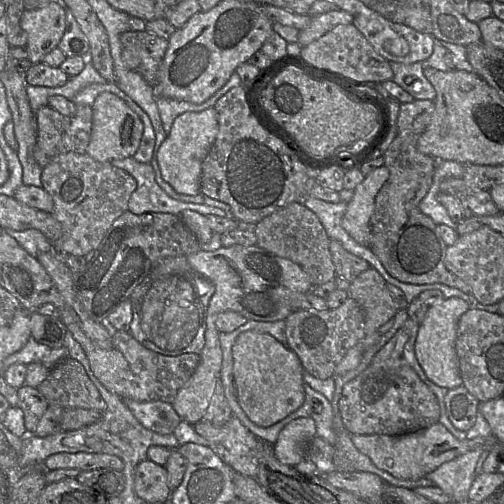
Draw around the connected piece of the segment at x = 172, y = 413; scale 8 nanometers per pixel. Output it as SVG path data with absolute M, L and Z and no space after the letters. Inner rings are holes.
M123 399L136 419L147 429L161 435L173 434L182 421L172 405L163 401Z

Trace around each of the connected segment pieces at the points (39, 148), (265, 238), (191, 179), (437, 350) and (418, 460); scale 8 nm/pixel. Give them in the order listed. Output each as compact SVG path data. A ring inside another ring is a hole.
M86 104L76 105L73 116L64 116L50 106L43 106L35 113L37 123L37 138L34 146L34 158L44 168L57 156L74 152L87 153L92 132L92 106Z
M292 202L263 218L254 226L257 244L274 255L298 264L314 286L334 280L335 266L329 249L330 238L317 215L299 202Z
M214 107L201 112L185 112L174 120L157 159L163 179L176 192L186 195L201 193L202 163L216 140L218 130L218 115Z
M459 297L444 298L429 306L419 326L415 347L417 359L428 378L441 387L452 389L463 385L456 352L456 335L459 319L468 309L471 309L469 304Z
M437 422L417 432L403 435L351 435L355 447L369 457L376 467L403 480L419 480L467 451L482 446L486 438L459 440L442 423Z

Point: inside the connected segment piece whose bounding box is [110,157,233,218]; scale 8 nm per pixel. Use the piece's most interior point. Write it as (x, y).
(148, 197)

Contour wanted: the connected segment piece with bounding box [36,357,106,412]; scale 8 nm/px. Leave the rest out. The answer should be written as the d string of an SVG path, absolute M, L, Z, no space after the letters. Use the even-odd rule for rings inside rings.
M68 357L52 367L44 381L37 387L46 399L48 406L59 406L61 408L83 408L93 409L99 412L106 410L106 403L99 394L96 387L87 376L84 367L76 360Z

